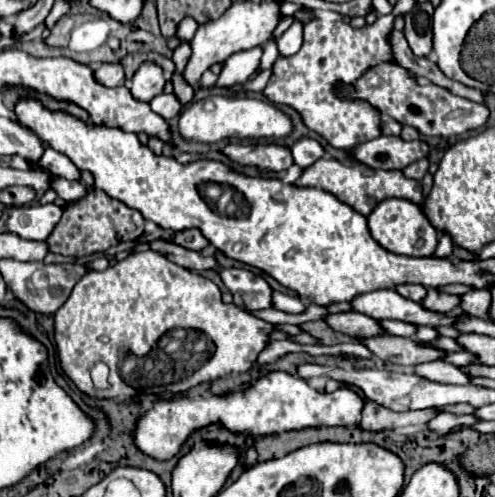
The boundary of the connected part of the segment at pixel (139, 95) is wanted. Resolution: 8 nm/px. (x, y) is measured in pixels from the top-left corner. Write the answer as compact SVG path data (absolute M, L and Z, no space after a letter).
M143 62L139 70L135 72L135 76L131 78L129 88L131 88L133 98L151 102L151 98L159 96L165 88L165 76L163 76L161 66L157 66L155 62Z

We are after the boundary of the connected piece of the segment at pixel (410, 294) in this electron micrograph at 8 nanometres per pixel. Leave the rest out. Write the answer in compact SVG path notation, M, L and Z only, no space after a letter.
M403 284L403 286L397 288L397 292L401 296L407 296L407 298L415 300L415 302L421 302L427 296L427 288L421 286L421 284Z

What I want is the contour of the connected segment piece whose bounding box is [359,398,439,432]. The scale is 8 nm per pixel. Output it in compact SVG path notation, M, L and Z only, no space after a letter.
M363 398L363 418L359 426L363 430L379 432L379 430L393 430L401 426L425 426L431 418L439 414L437 408L423 408L423 410L407 410L407 412L391 412L375 404L373 400Z

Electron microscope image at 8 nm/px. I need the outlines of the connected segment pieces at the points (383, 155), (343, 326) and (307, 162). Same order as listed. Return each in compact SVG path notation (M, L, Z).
M379 136L375 140L357 144L349 150L353 160L383 170L403 170L407 164L427 156L427 152L429 148L425 142L405 142L399 136Z
M345 312L345 314L331 314L327 318L327 324L351 338L363 340L363 338L373 338L373 336L381 336L385 334L383 326L379 324L379 320L371 318L371 316L363 316L359 312Z
M301 138L301 140L297 140L295 146L291 148L291 152L293 152L295 164L301 166L301 168L311 166L315 160L325 156L323 146L317 140L313 140L313 138Z

